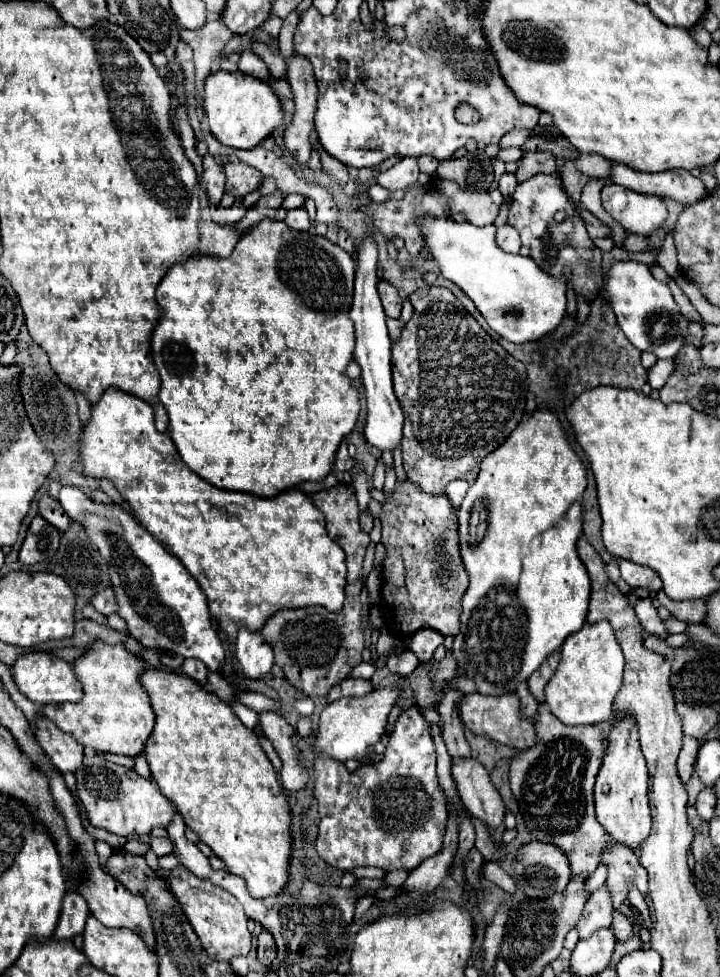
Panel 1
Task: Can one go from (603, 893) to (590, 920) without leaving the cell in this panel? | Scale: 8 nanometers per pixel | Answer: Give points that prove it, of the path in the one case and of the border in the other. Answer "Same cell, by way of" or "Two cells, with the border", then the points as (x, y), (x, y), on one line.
Same cell, by way of (601, 916)

